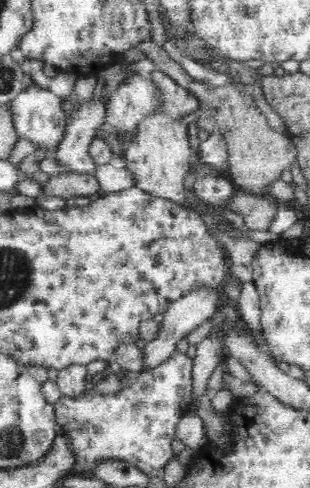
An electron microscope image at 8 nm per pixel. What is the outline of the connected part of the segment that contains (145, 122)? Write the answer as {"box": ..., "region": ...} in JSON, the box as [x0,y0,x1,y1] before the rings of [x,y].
{"box":[120,70,199,204],"region":[[[153,70],[148,76],[156,92],[160,94],[160,105],[136,124],[135,136],[125,146],[120,164],[137,175],[136,188],[157,198],[185,204],[188,196],[184,178],[192,166],[193,152],[189,124],[181,120],[199,108],[199,101],[190,90],[179,86],[175,79],[162,70]]]}

